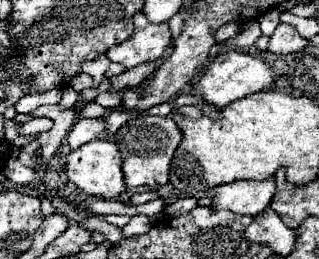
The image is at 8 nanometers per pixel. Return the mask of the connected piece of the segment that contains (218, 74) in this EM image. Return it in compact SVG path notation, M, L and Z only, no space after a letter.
M229 50L225 54L219 54L203 72L201 80L195 84L195 92L209 104L215 108L225 108L235 100L241 100L249 94L261 92L265 88L269 88L273 82L273 72L269 68L269 64L265 64L261 58L243 54L243 52L235 52Z

